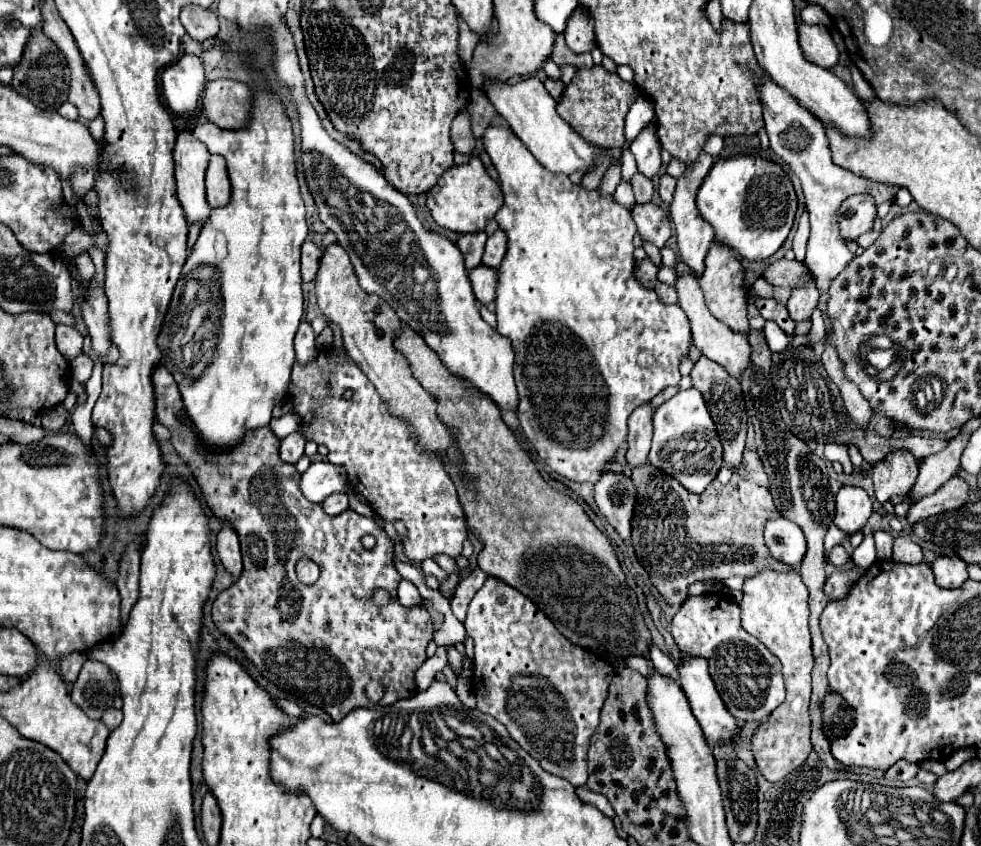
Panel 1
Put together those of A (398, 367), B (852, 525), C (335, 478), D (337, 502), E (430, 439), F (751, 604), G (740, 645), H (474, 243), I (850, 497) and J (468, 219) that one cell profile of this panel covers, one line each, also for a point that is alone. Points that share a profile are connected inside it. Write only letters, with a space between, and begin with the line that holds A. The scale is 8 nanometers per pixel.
A E
B I
C
D
F
G
H
J

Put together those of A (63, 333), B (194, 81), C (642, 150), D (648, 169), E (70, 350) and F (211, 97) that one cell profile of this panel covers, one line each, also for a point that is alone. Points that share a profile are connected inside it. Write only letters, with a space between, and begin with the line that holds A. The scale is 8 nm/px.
A E
B
C D
F

